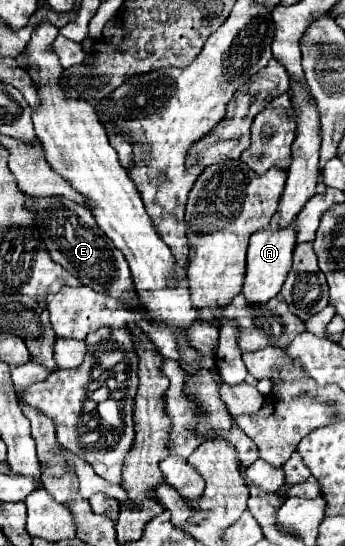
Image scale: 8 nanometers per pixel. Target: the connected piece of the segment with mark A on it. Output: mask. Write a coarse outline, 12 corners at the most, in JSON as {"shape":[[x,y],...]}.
{"shape":[[295,224],[251,234],[243,294],[267,302],[291,270]]}

